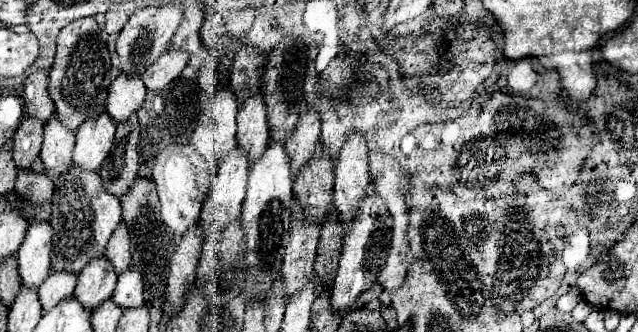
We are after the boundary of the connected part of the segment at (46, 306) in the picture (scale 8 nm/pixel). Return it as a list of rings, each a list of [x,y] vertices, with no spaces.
[[[66,271],[50,273],[38,291],[42,313],[56,307],[56,303],[60,303],[60,299],[66,299],[68,295],[72,295],[74,287],[76,287],[76,279],[78,277],[74,273],[66,273]]]

